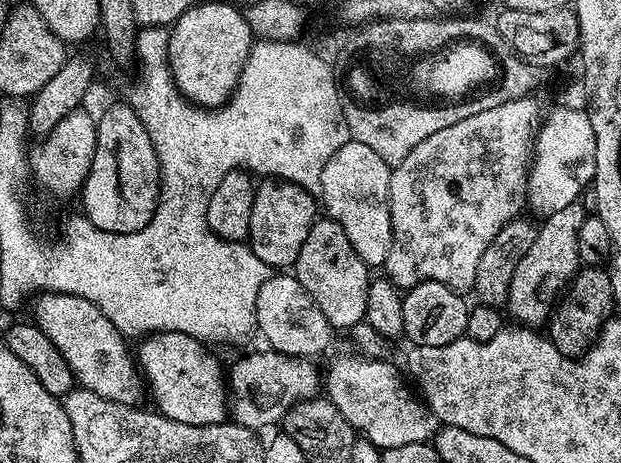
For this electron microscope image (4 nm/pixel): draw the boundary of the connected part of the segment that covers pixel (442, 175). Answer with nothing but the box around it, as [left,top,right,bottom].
[383,94,542,293]

